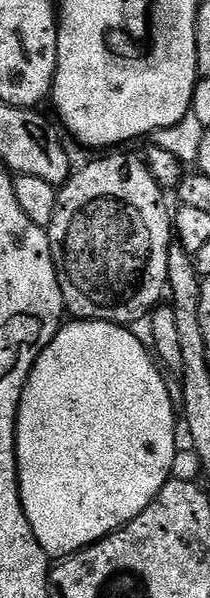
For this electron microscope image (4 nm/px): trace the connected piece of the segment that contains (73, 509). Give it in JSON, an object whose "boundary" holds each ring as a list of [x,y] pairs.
{"boundary":[[[73,319],[69,322],[62,324],[61,330],[55,335],[55,339],[51,339],[51,343],[47,346],[43,352],[39,355],[39,359],[33,365],[31,375],[27,379],[27,383],[23,387],[21,392],[21,402],[19,403],[19,411],[17,412],[17,479],[21,487],[21,506],[25,509],[27,519],[31,523],[31,531],[35,535],[35,539],[42,547],[45,548],[45,552],[52,555],[57,559],[64,559],[69,556],[70,553],[78,553],[80,549],[88,549],[90,545],[94,545],[96,541],[101,541],[110,533],[115,533],[117,530],[122,529],[124,525],[131,519],[135,519],[141,512],[143,512],[152,501],[154,501],[159,495],[159,491],[165,486],[173,475],[173,464],[175,463],[175,455],[179,448],[179,442],[177,442],[177,425],[179,429],[179,413],[175,408],[175,402],[171,395],[168,393],[169,381],[166,374],[163,372],[162,366],[155,360],[154,354],[137,340],[135,335],[129,327],[124,325],[116,325],[110,321],[83,321],[80,319]]]}

